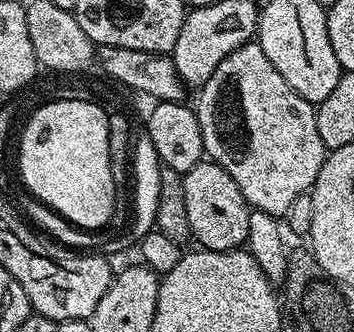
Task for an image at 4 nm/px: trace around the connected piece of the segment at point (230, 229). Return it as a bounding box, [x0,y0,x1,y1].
[183,159,251,251]

